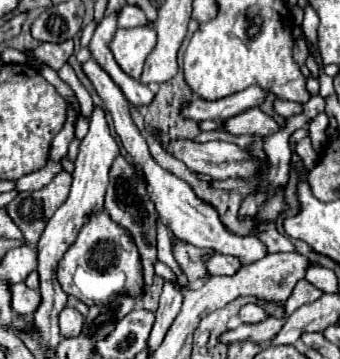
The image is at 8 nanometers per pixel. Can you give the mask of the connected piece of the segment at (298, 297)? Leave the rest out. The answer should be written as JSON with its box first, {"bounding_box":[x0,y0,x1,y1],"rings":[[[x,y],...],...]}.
{"bounding_box":[284,280,322,316],"rings":[[[306,280],[298,282],[298,286],[292,292],[292,296],[284,303],[286,315],[289,316],[304,304],[318,300],[320,296],[322,296],[322,292],[316,286],[312,286],[310,282],[306,282]]]}

